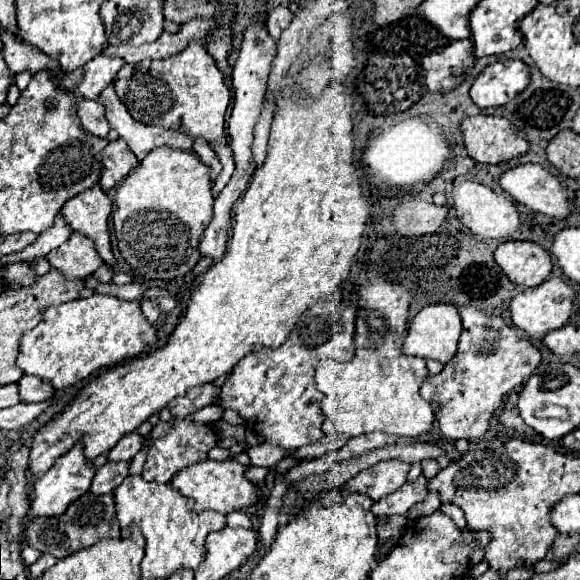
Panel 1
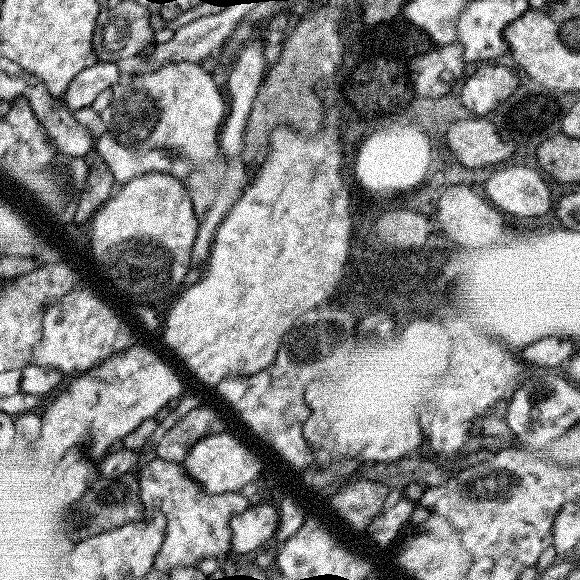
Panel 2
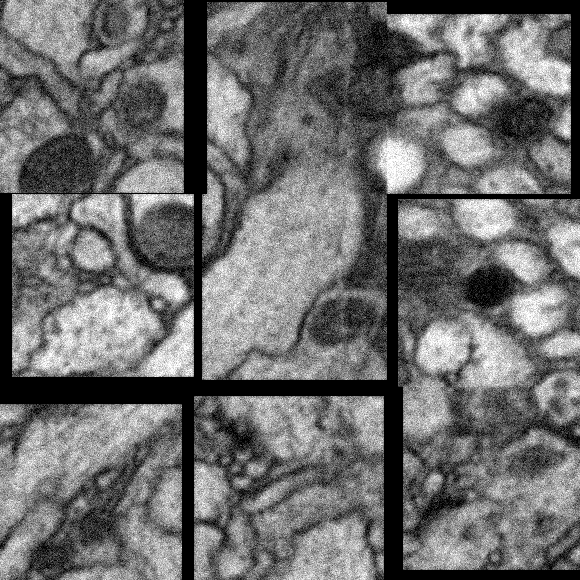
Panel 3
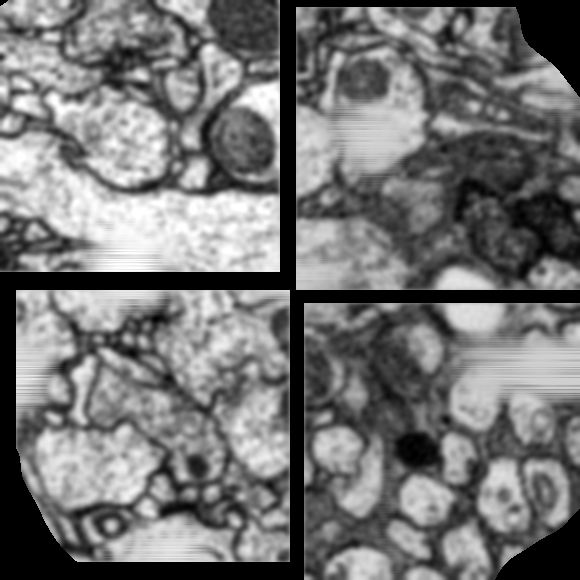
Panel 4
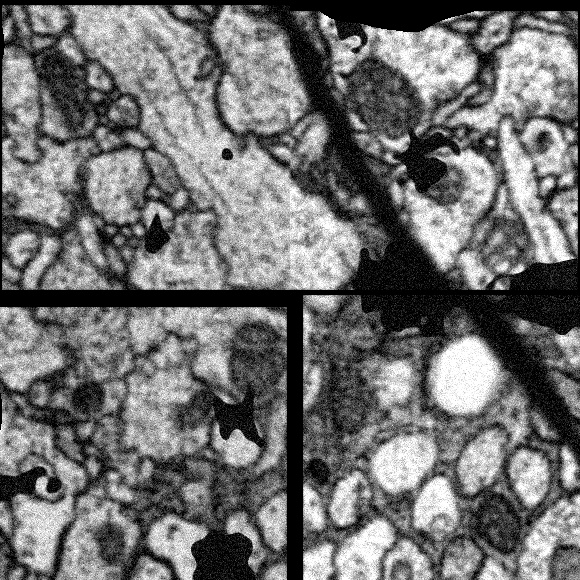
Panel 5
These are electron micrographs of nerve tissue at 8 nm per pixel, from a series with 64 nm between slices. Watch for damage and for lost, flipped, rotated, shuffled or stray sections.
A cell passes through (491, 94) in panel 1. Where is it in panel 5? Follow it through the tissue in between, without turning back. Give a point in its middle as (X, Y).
(528, 478)

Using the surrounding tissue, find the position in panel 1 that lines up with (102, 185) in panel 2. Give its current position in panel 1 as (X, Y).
(125, 159)

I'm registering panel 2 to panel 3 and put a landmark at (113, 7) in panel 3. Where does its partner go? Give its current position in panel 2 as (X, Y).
(112, 20)

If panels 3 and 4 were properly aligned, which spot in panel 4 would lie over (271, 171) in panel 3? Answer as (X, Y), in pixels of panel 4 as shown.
(376, 200)

